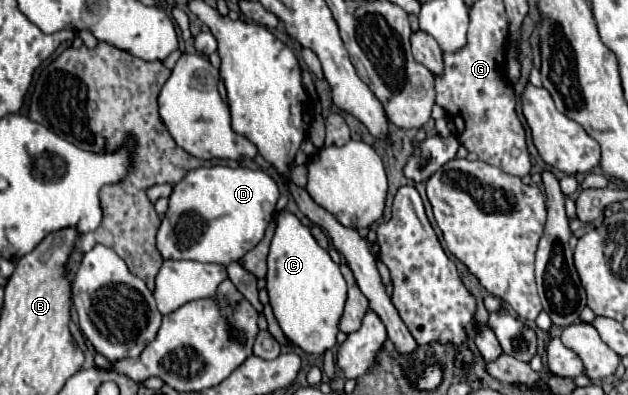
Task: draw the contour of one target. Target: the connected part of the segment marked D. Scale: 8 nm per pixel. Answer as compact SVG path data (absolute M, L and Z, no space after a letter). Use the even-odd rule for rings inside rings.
M223 165L193 169L173 185L169 209L157 231L157 251L163 259L191 259L227 267L263 239L277 199L277 183L261 169ZM187 217L195 217L195 221L187 221Z

